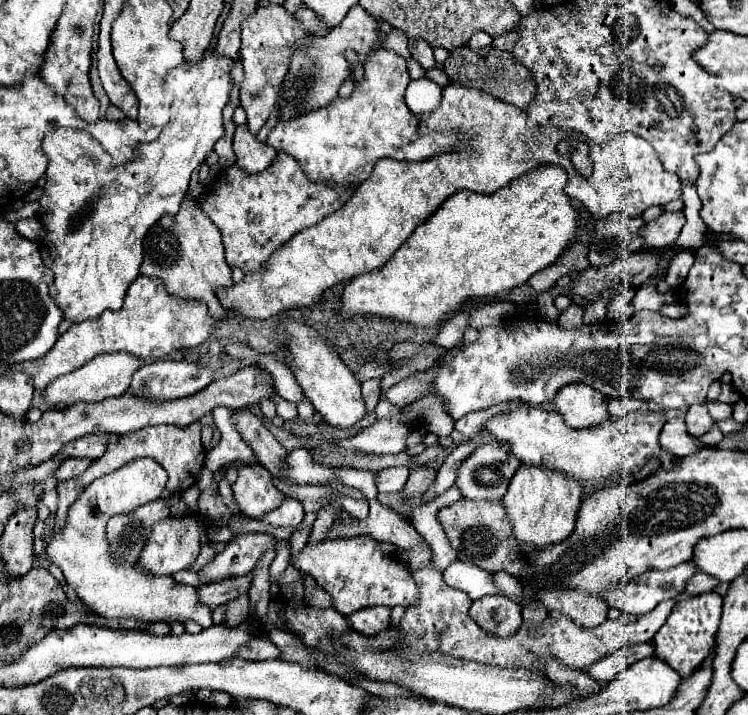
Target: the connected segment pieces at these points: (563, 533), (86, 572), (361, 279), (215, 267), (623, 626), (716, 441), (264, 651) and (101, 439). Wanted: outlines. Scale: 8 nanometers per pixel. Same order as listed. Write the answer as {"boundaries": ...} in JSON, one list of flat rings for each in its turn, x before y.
{"boundaries":[[[522,464,512,476,508,492,502,498,514,526,514,536,540,548,558,544,562,542,562,538,568,538,574,530,582,488,584,486,580,480,574,480,562,472]],[[134,460,118,472,106,474,90,484,86,492,70,508,64,530,56,530,47,538,46,554,56,564,66,582,76,590,78,598,88,604,92,612,104,618,140,618,144,622,164,622,170,618,194,620,203,629,212,626,212,612,198,604,196,588,174,582,168,576,144,574,138,564,122,564,110,558,110,542,106,538,106,524,116,514,130,514,136,508,154,502,162,496,168,482,166,470,150,460]],[[544,164,522,174,490,196,480,196,470,190,452,194,428,218,428,222,420,224,416,232,410,234,410,238,382,268,356,276,344,288,342,312,348,316,388,316,430,328,440,324,460,302,468,298,482,298,526,284,536,272,558,260,578,230,578,212,572,208,570,198,564,192,566,184,568,176,564,168]],[[184,198,178,214,162,216,144,238,144,262,140,274,158,276,164,280,170,294,204,300,212,316,222,316,226,310,216,298,216,288,230,286,230,266,224,260,224,246,218,228,208,216,204,216,200,204,192,198]],[[434,562,414,570,412,576,420,588,420,602,416,604,416,608,408,608,402,622,396,626,400,632,406,632,406,640,402,640,402,644,396,644,396,650,400,650,406,656,422,654,422,652,440,652,460,660,474,660,474,662,502,666,502,668,522,666,542,676,544,676,544,670,540,668,540,660,544,656,556,656,570,668,584,668,592,664,592,660,604,658,624,646,650,642,654,634,660,630,660,626,666,622,674,606,674,600,664,600,662,604,658,604,658,608,654,608,654,612,648,612,646,616,622,614,618,620,606,620,596,628,582,628,560,612,548,612,546,620,540,626,522,622,518,632,514,632,508,638,500,638,484,632,468,616,468,608,472,600,464,592,454,590,446,584,442,578,442,570,438,570]],[[715,422,714,426,710,429,710,432,707,432,702,438,701,441,706,447,714,447,719,446,724,435,720,431,717,422]],[[258,636,258,638,252,638,252,642,240,646,236,656,246,660,270,660,270,658,280,658,280,650,270,640,262,640]],[[84,436,82,440,64,444,64,448,56,454,56,458,58,460,66,460,66,458,98,460,106,452,106,446,114,440,118,440,118,436]]]}

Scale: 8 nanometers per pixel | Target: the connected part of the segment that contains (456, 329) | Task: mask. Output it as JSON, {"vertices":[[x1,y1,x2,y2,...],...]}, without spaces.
{"vertices":[[458,312,454,318,446,320,444,326,438,330,438,334,434,336,434,342,446,350,450,350,454,346,454,342,458,342,464,334,464,330,468,328,468,314,466,312]]}

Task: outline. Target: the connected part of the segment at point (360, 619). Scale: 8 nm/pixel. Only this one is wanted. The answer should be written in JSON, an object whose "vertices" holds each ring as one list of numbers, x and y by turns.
{"vertices":[[364,608,362,612,354,612,354,616,348,616,348,620,356,632,364,636,376,636,378,632,390,626,390,610,388,608]]}

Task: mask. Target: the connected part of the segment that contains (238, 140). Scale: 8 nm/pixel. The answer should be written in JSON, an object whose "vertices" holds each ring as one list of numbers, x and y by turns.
{"vertices":[[238,126,234,134,234,154,236,154,236,166,246,174,258,174,264,168,272,164,276,158,276,152,260,144,246,126]]}

